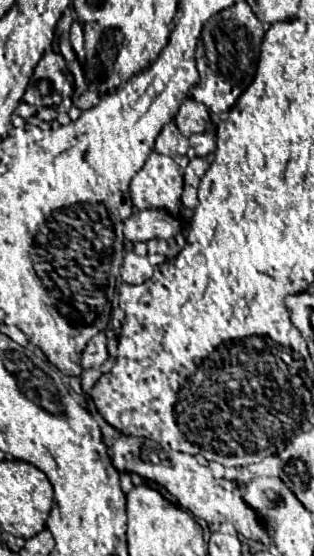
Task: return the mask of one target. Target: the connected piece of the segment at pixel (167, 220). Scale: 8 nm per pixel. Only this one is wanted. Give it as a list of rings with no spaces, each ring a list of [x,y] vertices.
[[[138,211],[124,223],[124,235],[128,240],[148,242],[152,239],[170,241],[180,233],[180,219],[172,217],[168,211]]]

